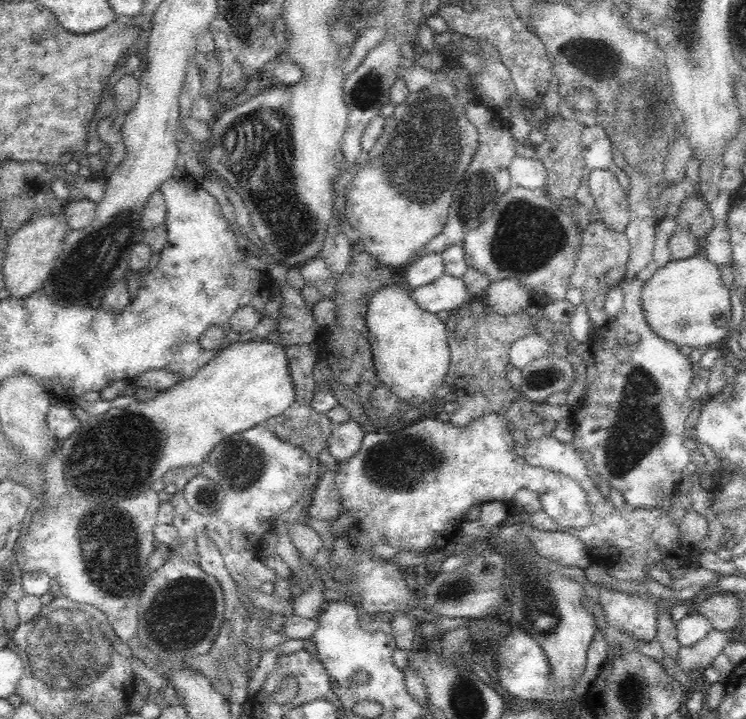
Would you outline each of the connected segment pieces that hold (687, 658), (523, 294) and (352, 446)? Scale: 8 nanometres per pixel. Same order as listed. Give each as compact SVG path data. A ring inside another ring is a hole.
M710 630L706 634L706 638L702 638L700 642L696 642L694 646L686 648L686 646L680 646L678 650L678 666L680 670L688 676L692 670L706 670L708 666L712 666L716 662L716 658L720 654L724 654L722 650L730 644L726 632L722 630Z
M500 280L492 282L486 290L486 308L500 316L512 316L520 310L526 310L532 302L530 292L516 280Z
M350 420L350 422L340 424L338 428L334 428L334 432L328 440L330 454L336 458L338 464L350 460L352 456L356 456L360 452L364 436L366 436L366 430L358 422Z

